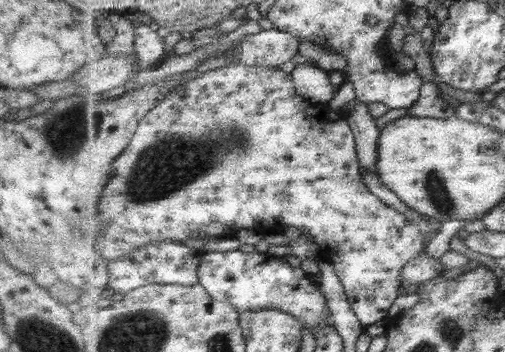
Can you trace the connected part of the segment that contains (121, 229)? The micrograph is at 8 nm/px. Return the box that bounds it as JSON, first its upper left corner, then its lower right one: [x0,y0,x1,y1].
[87,65,426,327]

